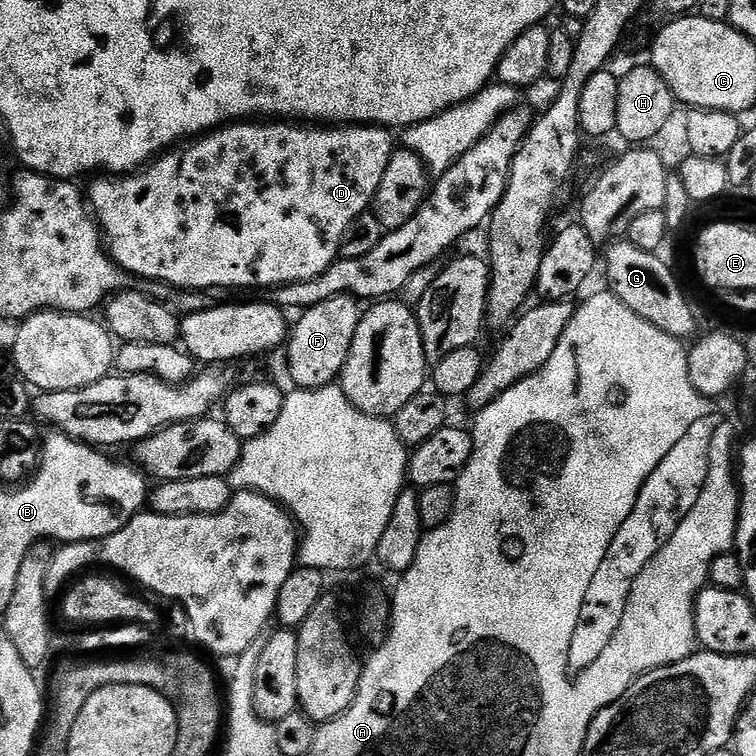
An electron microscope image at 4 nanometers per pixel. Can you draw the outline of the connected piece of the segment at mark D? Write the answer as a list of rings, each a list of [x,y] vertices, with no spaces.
[[[233,122],[225,124],[219,128],[214,128],[210,132],[205,132],[193,139],[188,149],[184,146],[176,146],[171,150],[155,157],[151,162],[144,165],[143,168],[129,172],[127,174],[104,174],[93,182],[89,188],[86,188],[86,199],[99,223],[103,239],[106,241],[106,247],[113,260],[124,269],[125,272],[133,277],[142,276],[147,282],[159,282],[169,286],[175,286],[178,290],[213,290],[212,288],[265,288],[271,290],[280,287],[281,284],[293,284],[302,282],[310,278],[318,278],[326,266],[330,266],[340,256],[340,243],[342,234],[346,234],[346,226],[358,218],[358,214],[369,211],[372,206],[372,199],[378,194],[378,185],[382,183],[382,174],[386,174],[386,166],[390,162],[394,145],[392,145],[393,133],[387,128],[381,128],[374,124],[345,124],[343,126],[313,126],[308,122]]]

